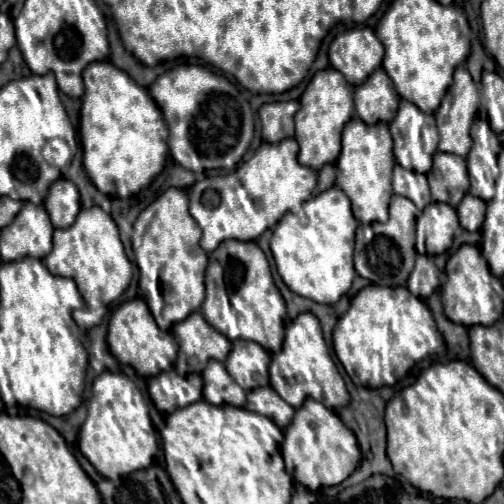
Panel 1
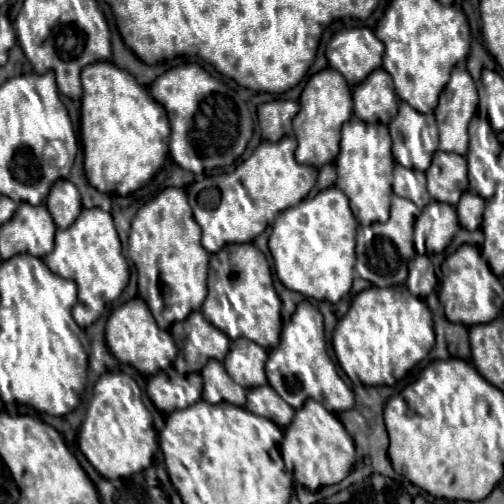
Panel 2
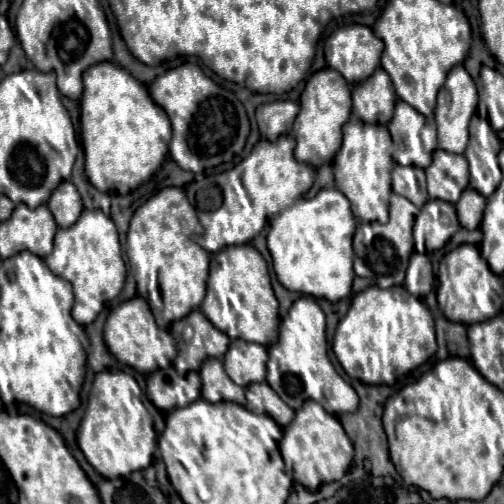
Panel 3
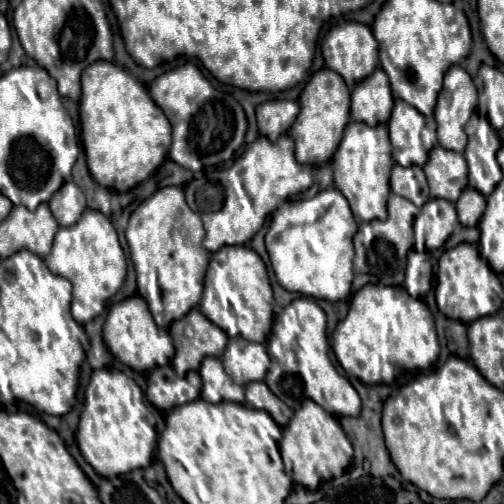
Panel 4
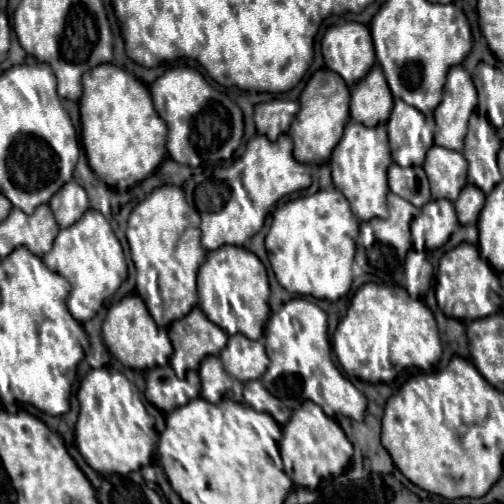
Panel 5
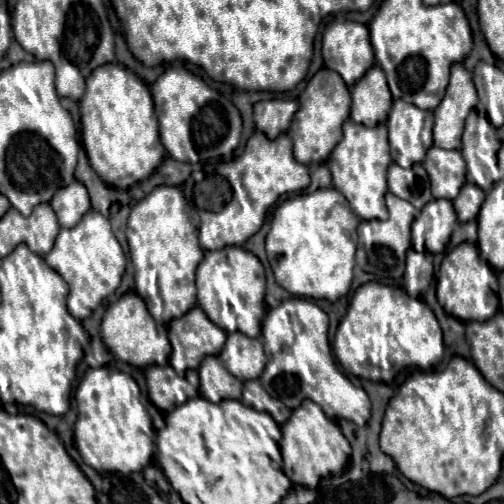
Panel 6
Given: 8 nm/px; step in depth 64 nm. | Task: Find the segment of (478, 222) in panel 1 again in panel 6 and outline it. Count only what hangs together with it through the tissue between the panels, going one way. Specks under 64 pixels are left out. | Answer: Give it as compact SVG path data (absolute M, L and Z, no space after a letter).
M464 184L464 188L460 190L460 196L452 200L460 222L476 220L482 202L484 202L484 192L476 184Z

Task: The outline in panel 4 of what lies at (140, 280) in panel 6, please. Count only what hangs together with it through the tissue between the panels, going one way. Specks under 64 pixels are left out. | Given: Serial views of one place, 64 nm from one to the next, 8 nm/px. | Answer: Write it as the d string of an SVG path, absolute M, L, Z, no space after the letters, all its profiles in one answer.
M166 186L146 198L130 216L126 240L136 270L138 294L146 300L156 324L168 328L200 304L210 252L202 246L205 230L200 215L187 204L183 188Z

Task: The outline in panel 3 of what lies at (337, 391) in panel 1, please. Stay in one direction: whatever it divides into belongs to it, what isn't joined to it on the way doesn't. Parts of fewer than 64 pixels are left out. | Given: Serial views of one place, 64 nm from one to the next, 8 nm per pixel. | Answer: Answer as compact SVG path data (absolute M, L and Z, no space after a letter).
M304 296L294 302L286 318L280 324L278 342L268 346L268 372L266 382L270 388L294 410L298 410L304 400L316 400L330 414L356 412L358 394L354 388L334 370L328 358L326 346L326 318L314 298Z

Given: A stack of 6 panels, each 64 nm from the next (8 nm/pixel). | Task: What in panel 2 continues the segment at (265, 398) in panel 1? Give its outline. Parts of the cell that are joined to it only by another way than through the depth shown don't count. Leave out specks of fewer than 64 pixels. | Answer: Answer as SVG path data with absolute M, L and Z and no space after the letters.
M268 384L260 386L260 388L252 388L248 390L248 402L246 402L246 410L270 418L272 422L276 422L280 428L286 428L294 416L294 408L288 406Z

